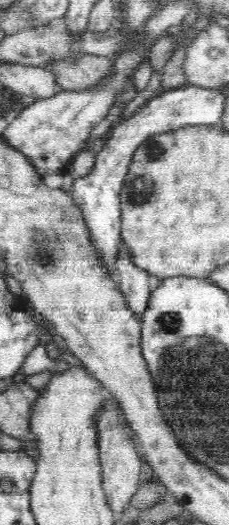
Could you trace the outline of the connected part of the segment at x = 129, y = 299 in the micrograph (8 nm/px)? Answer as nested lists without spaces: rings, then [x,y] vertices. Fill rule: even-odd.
[[[121,247],[119,253],[118,289],[124,297],[126,308],[138,321],[142,321],[141,317],[146,313],[153,293],[149,285],[150,279],[144,271],[138,271],[129,263],[124,255],[125,250]]]

